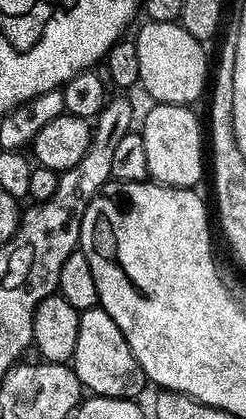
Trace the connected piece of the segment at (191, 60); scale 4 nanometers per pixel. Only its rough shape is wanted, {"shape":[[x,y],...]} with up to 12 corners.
{"shape":[[144,22],[134,39],[141,90],[194,105],[207,48],[181,22]]}

